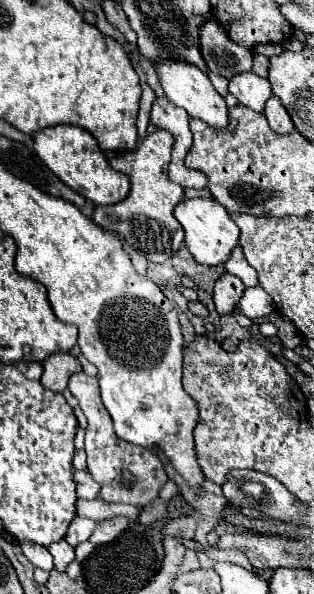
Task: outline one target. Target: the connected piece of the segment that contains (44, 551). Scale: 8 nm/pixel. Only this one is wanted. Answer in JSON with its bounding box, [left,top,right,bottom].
[20,542,54,572]

